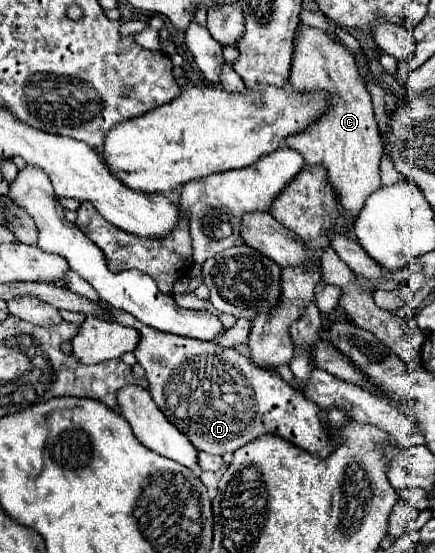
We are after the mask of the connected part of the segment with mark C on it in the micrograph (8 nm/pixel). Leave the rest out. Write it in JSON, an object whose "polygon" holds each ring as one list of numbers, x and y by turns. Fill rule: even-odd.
{"polygon":[[305,25,299,31,293,53,291,85,293,89,323,89,333,95,327,117,321,117,313,129,289,137,285,145,301,153,305,165,321,165,327,171,329,185,337,193,339,207,343,209,345,227,351,231,355,217,365,205,365,199,381,187,379,163,383,157,383,145,377,121,373,117,371,95,365,89,365,81,359,75,353,55,321,29]]}

